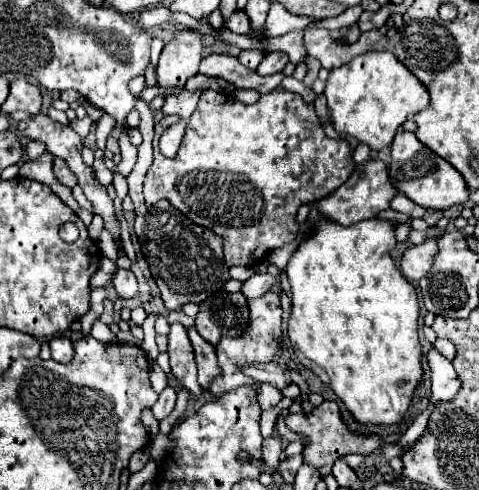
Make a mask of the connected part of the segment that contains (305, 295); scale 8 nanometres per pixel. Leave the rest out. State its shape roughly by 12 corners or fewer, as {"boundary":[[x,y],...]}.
{"boundary":[[320,219],[286,273],[299,362],[360,425],[422,381],[394,227]]}

